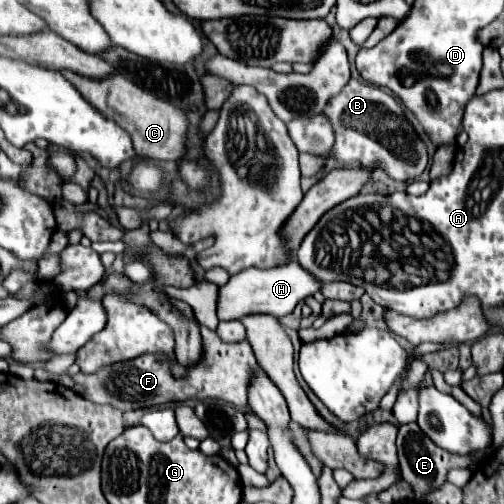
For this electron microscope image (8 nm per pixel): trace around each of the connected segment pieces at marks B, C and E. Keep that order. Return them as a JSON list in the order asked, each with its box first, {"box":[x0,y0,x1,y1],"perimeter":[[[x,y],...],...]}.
[{"box":[321,78,427,180],"perimeter":[[[351,78],[345,88],[331,96],[321,112],[333,126],[335,144],[321,158],[335,158],[341,166],[375,166],[393,180],[415,180],[427,168],[427,144],[405,118],[405,110],[385,90]]]},{"box":[63,74,189,162],"perimeter":[[[63,74],[63,76],[69,78],[69,82],[75,82],[77,90],[81,90],[81,94],[85,94],[85,98],[89,98],[89,102],[97,106],[97,110],[101,110],[103,114],[107,114],[107,118],[117,120],[119,126],[129,130],[139,156],[153,160],[171,160],[171,162],[177,162],[185,156],[189,120],[179,106],[161,100],[149,94],[147,90],[141,90],[137,84],[129,82],[121,74],[105,78],[105,82],[89,82],[89,78],[77,78],[77,74]]]},{"box":[397,422,475,500],"perimeter":[[[409,422],[405,426],[399,426],[399,434],[397,434],[397,456],[399,456],[399,466],[401,466],[401,474],[403,478],[413,486],[415,490],[415,500],[423,500],[427,492],[437,490],[439,486],[445,484],[445,474],[449,468],[475,468],[471,466],[467,456],[461,454],[451,454],[443,448],[439,448],[429,436],[425,436],[421,432],[421,428],[417,426],[417,422]]]}]

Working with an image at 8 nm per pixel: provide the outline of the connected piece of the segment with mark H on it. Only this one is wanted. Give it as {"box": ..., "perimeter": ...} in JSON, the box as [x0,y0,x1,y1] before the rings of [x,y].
{"box":[217,258,323,320],"perimeter":[[[295,258],[289,264],[273,266],[267,270],[253,268],[243,270],[241,274],[235,274],[229,278],[225,286],[219,290],[219,302],[217,302],[217,316],[219,320],[237,320],[245,314],[271,314],[275,318],[283,318],[293,308],[303,302],[307,296],[313,296],[319,292],[323,282],[315,278],[309,270],[305,270]]]}

